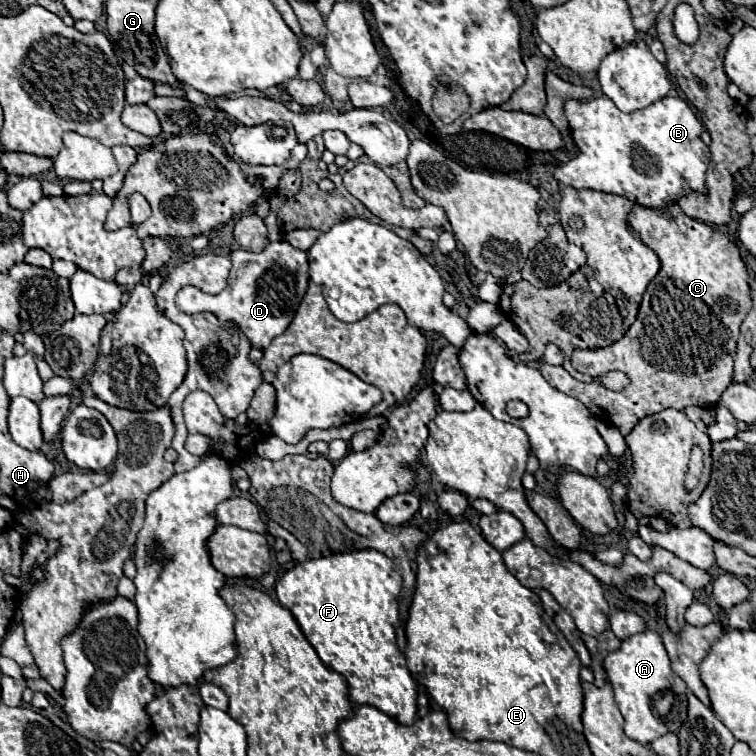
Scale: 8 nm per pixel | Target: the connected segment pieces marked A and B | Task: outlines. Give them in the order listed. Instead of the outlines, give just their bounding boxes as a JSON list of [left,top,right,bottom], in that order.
[[603,631,687,745],[553,97,711,211]]

